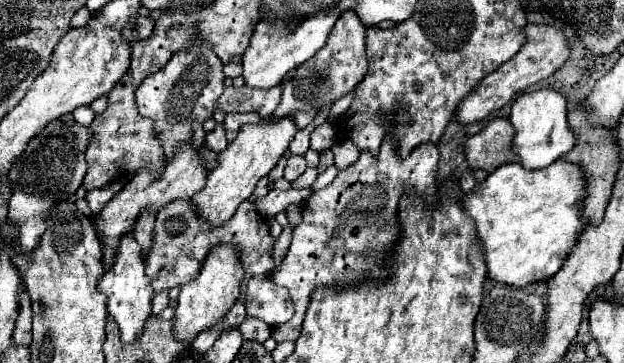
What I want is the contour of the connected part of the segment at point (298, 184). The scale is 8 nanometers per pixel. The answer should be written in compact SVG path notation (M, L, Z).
M309 167L305 172L295 181L292 182L294 189L307 189L312 186L317 178L317 167Z

